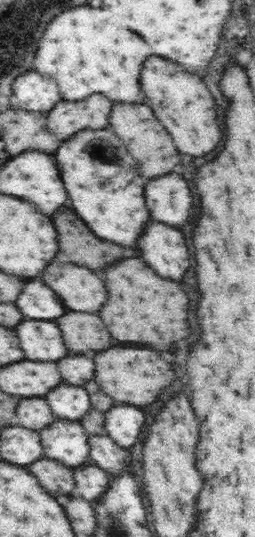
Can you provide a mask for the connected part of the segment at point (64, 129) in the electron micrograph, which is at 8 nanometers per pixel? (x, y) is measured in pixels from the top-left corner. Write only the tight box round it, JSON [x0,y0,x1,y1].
[48,96,112,140]

